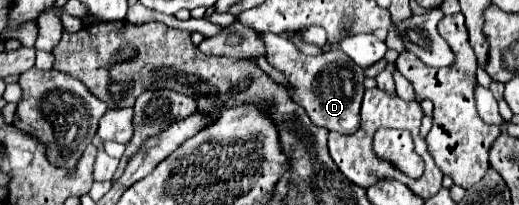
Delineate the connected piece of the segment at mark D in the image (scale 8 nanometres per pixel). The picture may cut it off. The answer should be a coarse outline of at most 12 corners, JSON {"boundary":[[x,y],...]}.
{"boundary":[[262,34],[316,126],[360,128],[364,70],[340,50],[302,54],[288,38]]}

